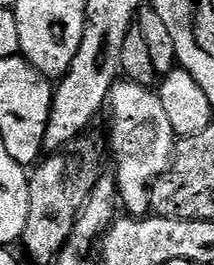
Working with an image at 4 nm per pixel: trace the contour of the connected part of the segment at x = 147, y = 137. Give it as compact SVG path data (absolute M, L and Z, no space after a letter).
M118 81L108 95L107 106L112 107L112 159L116 162L116 189L119 202L129 216L144 217L150 211L150 188L156 178L172 164L178 136L162 109L159 94L152 87Z

